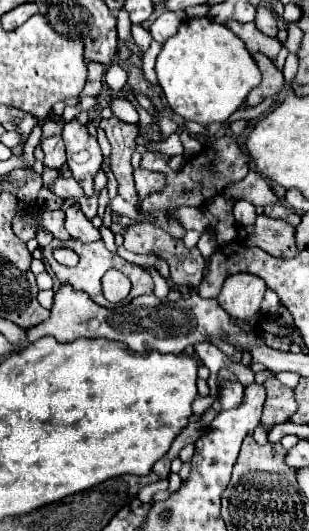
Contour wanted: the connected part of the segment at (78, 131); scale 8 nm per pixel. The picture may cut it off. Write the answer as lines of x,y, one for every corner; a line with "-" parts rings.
70,121
64,125
62,139
66,143
68,167
76,183
82,187
84,195
89,198
94,193
94,177
102,169
102,163
104,163
100,145
96,137
90,135
88,127
76,121

